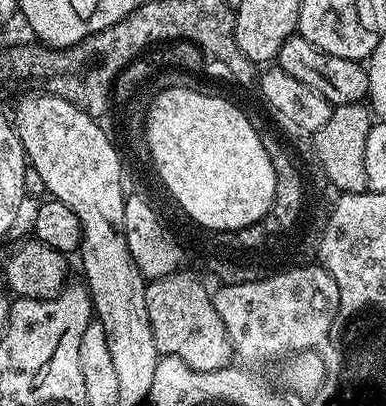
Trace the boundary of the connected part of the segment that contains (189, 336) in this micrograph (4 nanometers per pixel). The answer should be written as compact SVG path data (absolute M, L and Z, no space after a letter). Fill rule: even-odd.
M173 273L151 280L145 286L146 313L154 333L154 345L161 356L173 355L195 371L217 371L229 366L234 346L228 339L222 317L212 304L212 295L192 275Z

